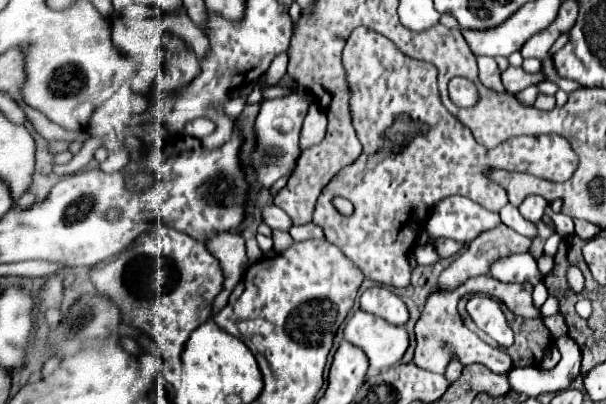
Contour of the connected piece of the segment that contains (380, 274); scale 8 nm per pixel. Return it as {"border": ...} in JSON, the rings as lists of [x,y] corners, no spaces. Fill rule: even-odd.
{"border":[[[356,27],[344,47],[342,61],[350,91],[352,125],[364,153],[326,185],[318,197],[312,223],[324,231],[326,241],[340,247],[366,279],[392,287],[406,287],[410,283],[412,267],[408,255],[426,227],[430,209],[448,195],[466,195],[490,211],[504,207],[506,193],[488,179],[488,169],[523,171],[550,181],[566,181],[572,177],[572,149],[558,135],[512,137],[494,149],[478,145],[470,129],[440,103],[436,67],[404,57],[396,45],[380,33],[368,27]],[[426,107],[438,109],[438,117],[426,135],[416,135],[412,143],[404,147],[382,137],[382,133],[392,127],[396,113],[408,113],[410,119]],[[334,197],[348,199],[354,205],[354,213],[348,217],[340,215],[332,205]]]}

